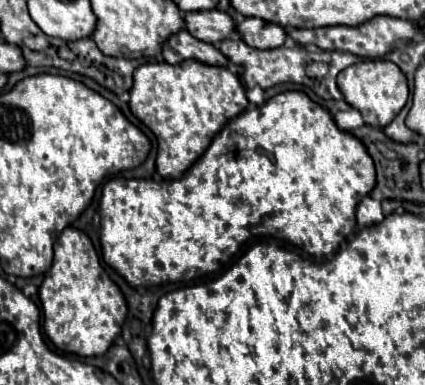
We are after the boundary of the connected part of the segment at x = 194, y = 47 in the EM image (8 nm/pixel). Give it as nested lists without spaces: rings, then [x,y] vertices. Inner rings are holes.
[[[187,30],[171,36],[163,46],[163,58],[169,64],[179,64],[183,60],[199,60],[209,66],[229,66],[229,58],[213,44],[197,40]]]

